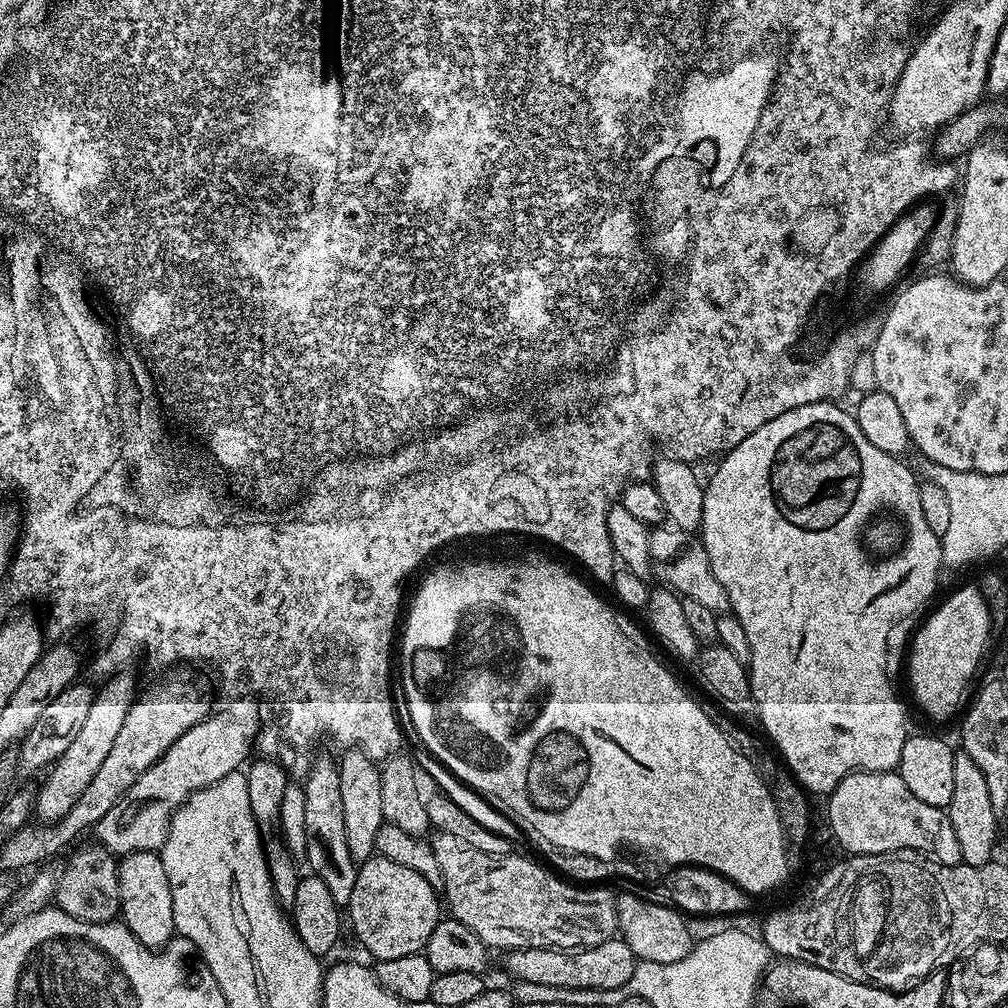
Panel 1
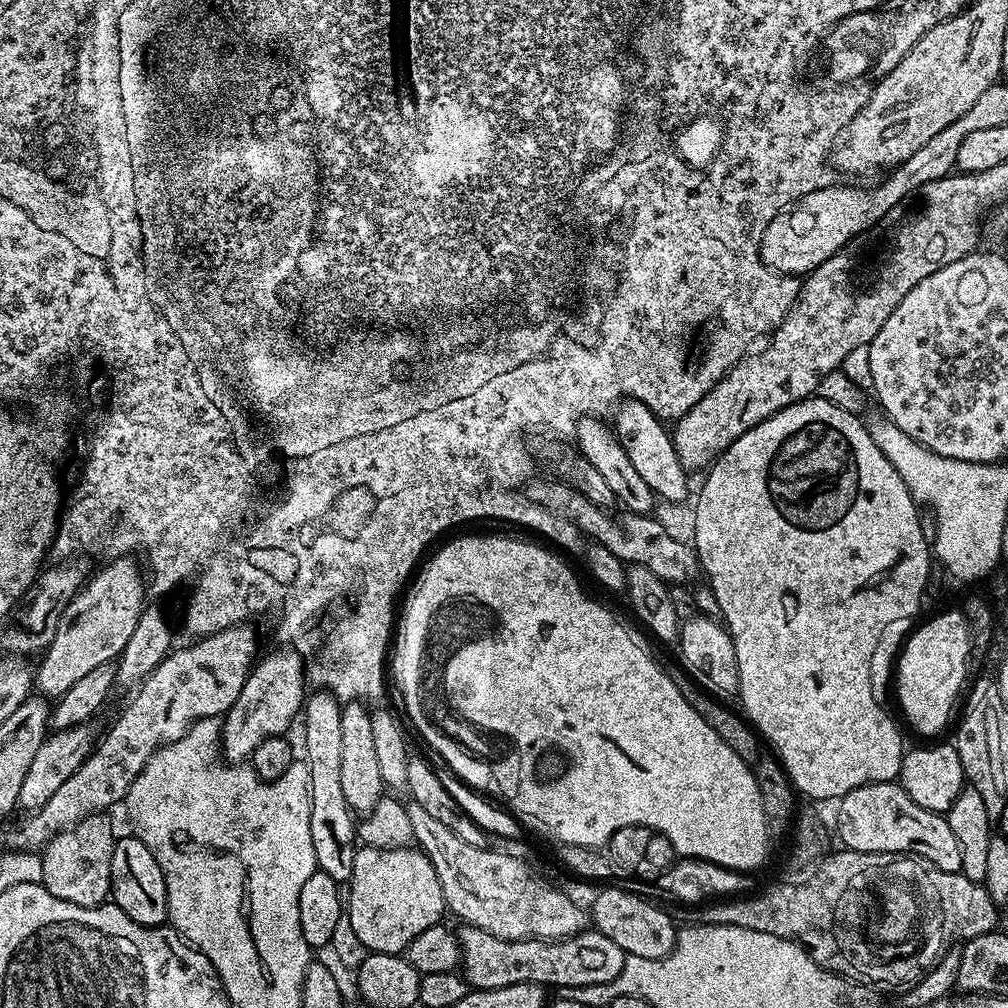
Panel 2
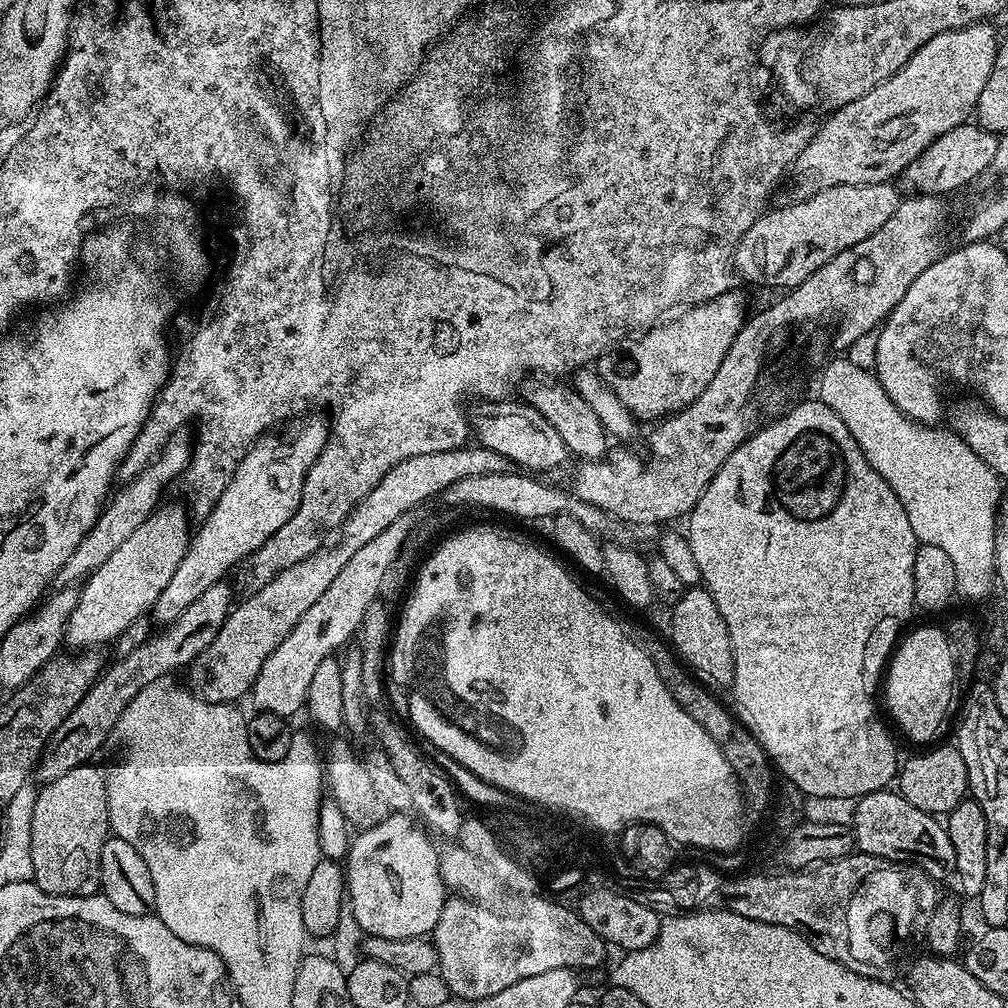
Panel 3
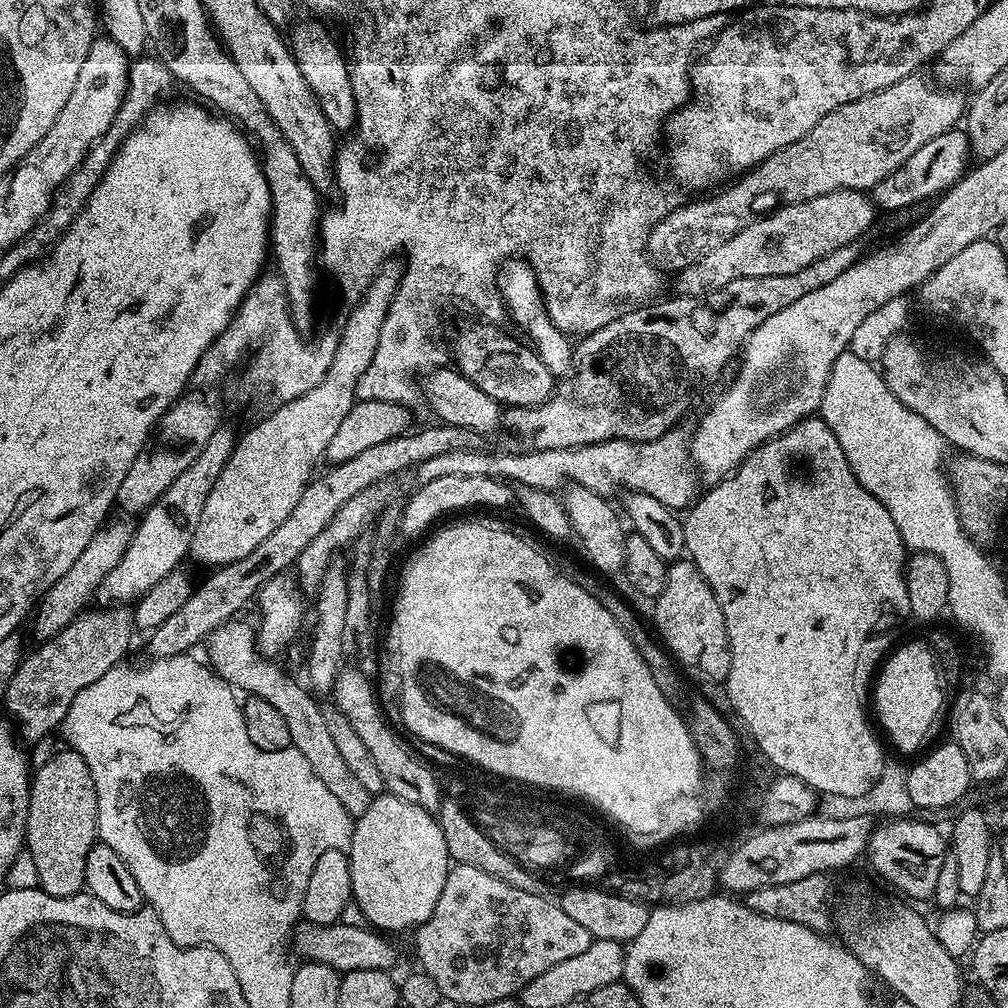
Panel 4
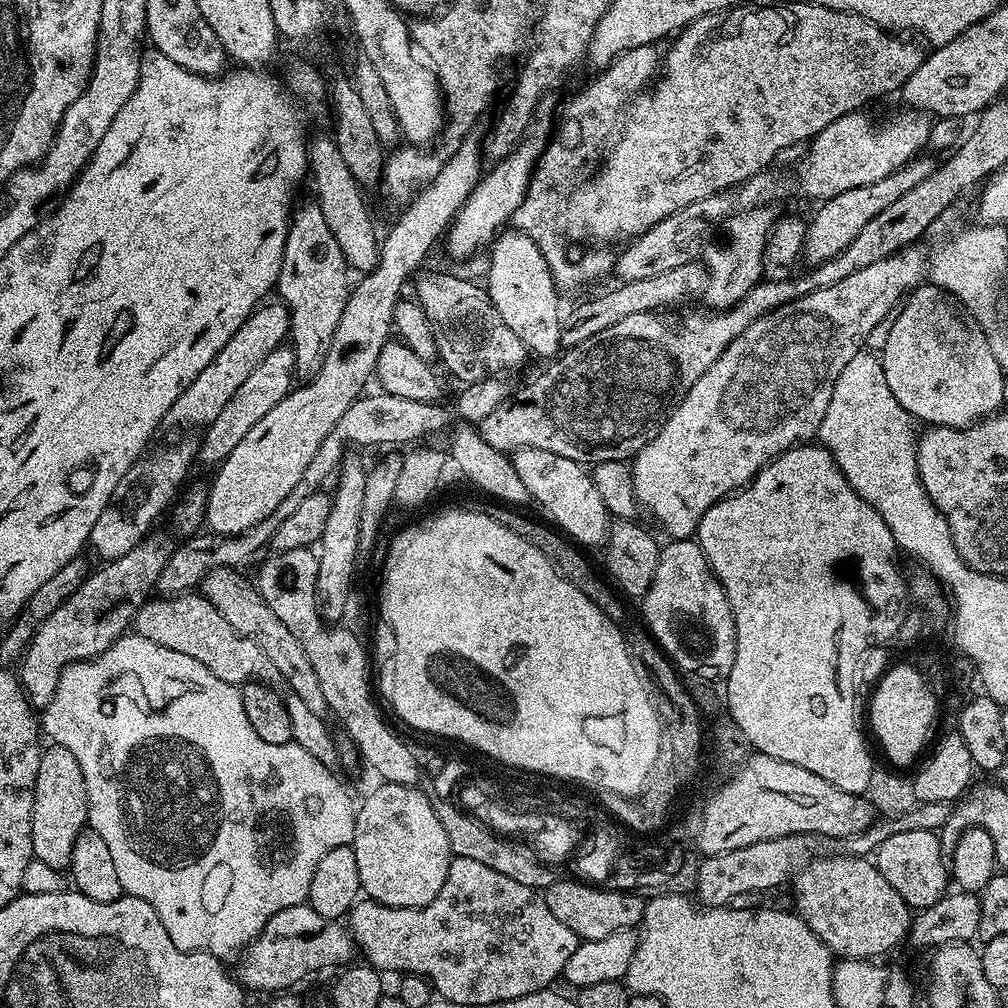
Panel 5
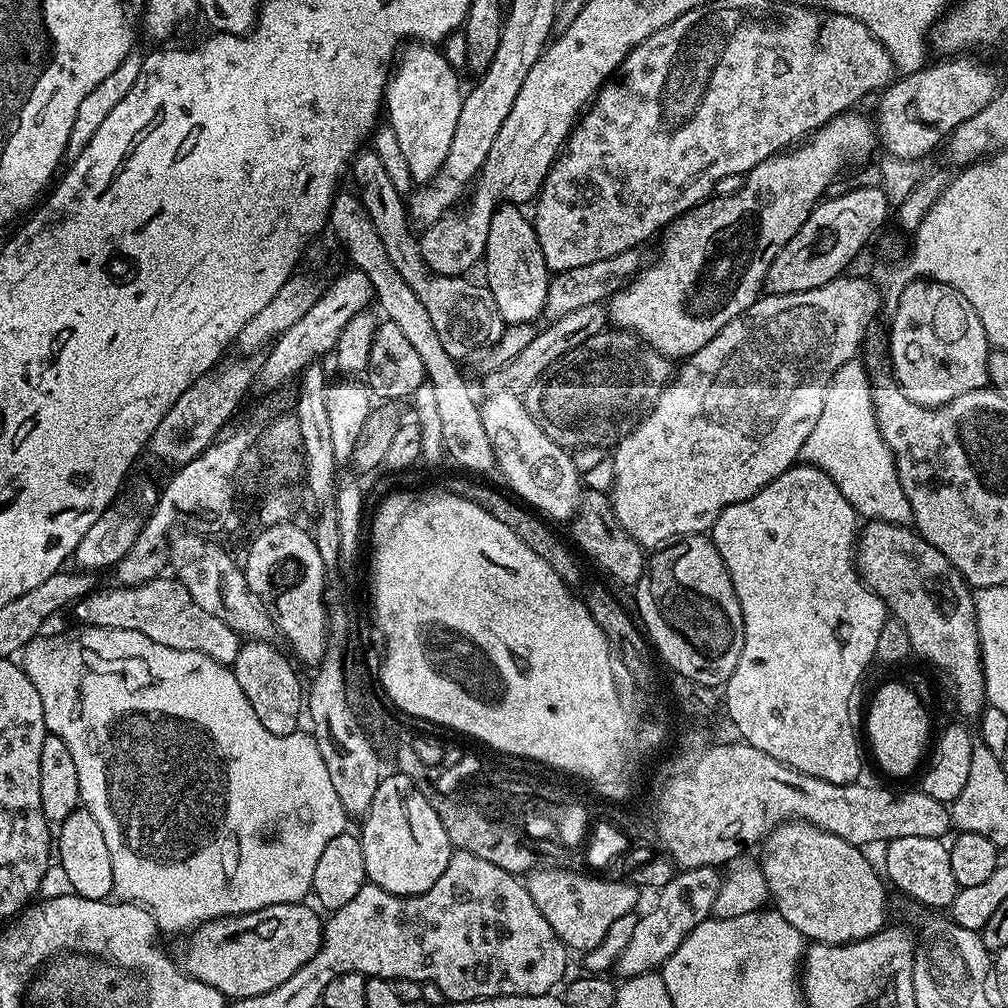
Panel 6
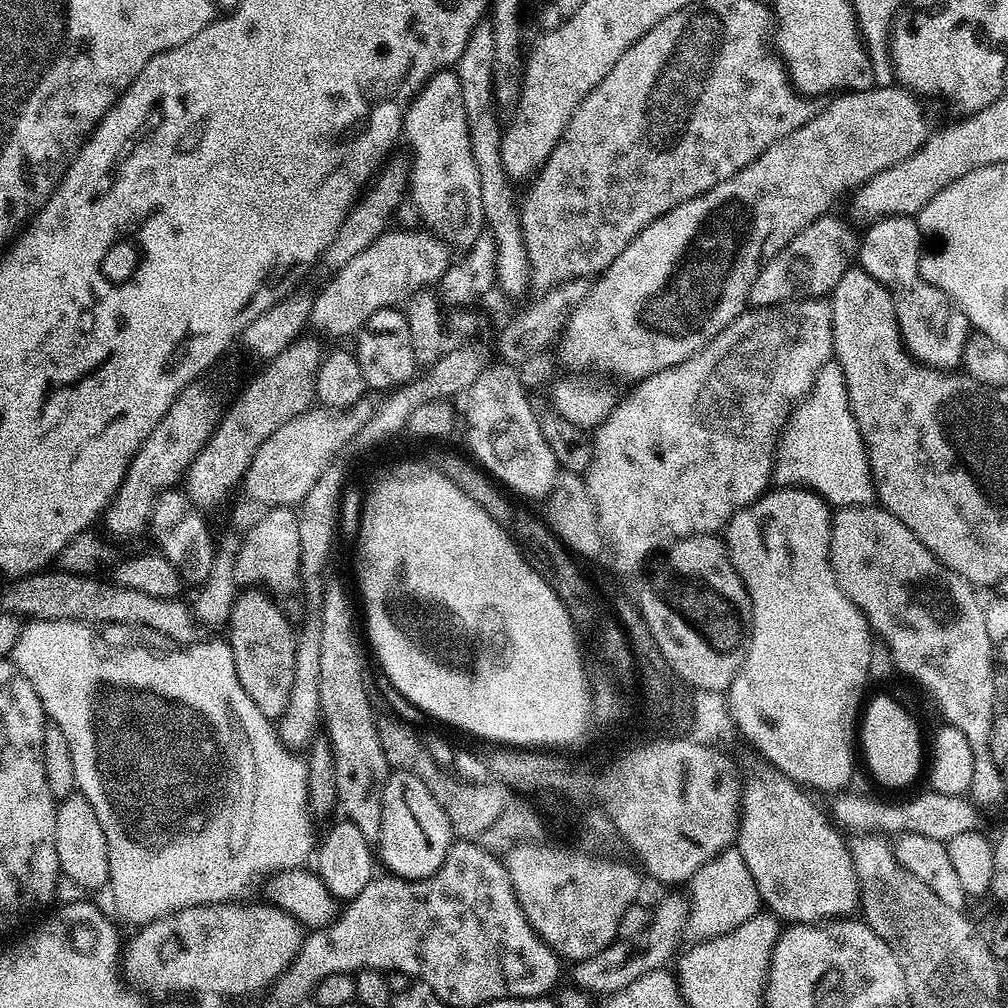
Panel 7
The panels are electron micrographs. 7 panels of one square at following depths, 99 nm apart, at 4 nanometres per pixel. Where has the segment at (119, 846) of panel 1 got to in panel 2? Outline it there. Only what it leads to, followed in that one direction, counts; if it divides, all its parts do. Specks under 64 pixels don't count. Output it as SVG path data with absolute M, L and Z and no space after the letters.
M274 652L264 657L253 667L252 673L246 678L246 686L242 686L242 694L238 694L238 702L234 702L232 709L226 713L222 720L222 752L229 761L244 762L252 755L263 740L271 736L287 733L292 719L301 715L306 703L306 691L304 692L304 680L306 684L306 668L304 672L304 660L296 652Z

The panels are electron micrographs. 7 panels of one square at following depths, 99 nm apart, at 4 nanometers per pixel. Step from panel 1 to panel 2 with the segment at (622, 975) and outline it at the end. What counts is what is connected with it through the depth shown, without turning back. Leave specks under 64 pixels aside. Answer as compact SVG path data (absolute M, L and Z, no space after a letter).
M461 929L458 947L462 975L473 989L514 986L518 982L543 984L552 990L581 988L614 982L622 974L626 955L622 946L595 930L579 932L566 940L503 940L486 930Z

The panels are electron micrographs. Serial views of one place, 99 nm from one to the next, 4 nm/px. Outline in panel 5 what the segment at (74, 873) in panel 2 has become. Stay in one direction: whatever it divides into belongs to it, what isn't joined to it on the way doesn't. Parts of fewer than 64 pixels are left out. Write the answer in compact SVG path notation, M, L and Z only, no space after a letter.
M48 746L41 751L38 778L34 782L34 814L32 815L32 854L46 866L61 870L69 867L74 842L88 824L88 799L82 766L70 750Z

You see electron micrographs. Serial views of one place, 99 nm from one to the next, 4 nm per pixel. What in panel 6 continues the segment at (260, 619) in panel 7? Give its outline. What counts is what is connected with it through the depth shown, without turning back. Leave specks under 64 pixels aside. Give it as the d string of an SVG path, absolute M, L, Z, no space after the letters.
M248 640L241 643L238 658L230 667L238 678L238 686L242 686L242 694L246 694L246 702L254 706L258 722L262 722L262 726L266 726L270 734L293 736L301 727L302 709L306 704L306 688L303 683L300 685L299 674L292 669L287 658L275 648L276 646L267 640Z

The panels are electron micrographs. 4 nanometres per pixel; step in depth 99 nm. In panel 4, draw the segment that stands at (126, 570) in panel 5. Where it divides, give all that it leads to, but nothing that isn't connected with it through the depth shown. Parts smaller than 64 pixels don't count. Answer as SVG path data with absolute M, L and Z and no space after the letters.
M92 606L72 619L58 634L54 634L49 640L37 643L35 645L37 648L33 652L31 649L25 655L24 661L18 666L18 674L14 674L14 679L10 681L10 686L2 697L2 704L8 707L7 715L18 729L19 739L24 742L40 740L43 736L50 735L55 728L57 731L63 725L66 714L79 692L86 690L86 686L98 682L102 674L109 672L127 657L124 655L132 644L132 634L134 635L134 627L131 607Z

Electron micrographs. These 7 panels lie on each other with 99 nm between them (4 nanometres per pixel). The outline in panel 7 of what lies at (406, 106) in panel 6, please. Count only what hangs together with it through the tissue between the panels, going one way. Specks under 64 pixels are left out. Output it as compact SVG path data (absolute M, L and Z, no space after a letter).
M445 70L434 74L421 86L404 112L403 139L408 139L410 151L410 199L416 204L419 219L427 231L437 235L453 249L471 248L474 238L485 231L482 210L481 183L478 169L471 154L470 134L467 128L466 107L455 71Z

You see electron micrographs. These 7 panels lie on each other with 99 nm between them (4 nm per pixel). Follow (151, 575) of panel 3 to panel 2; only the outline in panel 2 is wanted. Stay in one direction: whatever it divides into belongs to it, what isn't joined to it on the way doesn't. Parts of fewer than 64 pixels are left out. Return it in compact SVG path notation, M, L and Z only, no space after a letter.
M135 559L112 560L97 576L95 573L87 581L69 604L64 605L64 612L52 632L52 640L40 658L40 666L38 664L34 670L37 693L48 698L63 696L74 682L80 681L90 670L119 658L126 642L130 642L130 634L134 634L134 626L138 626L138 618L146 607L146 580L140 577L140 568L132 561Z

